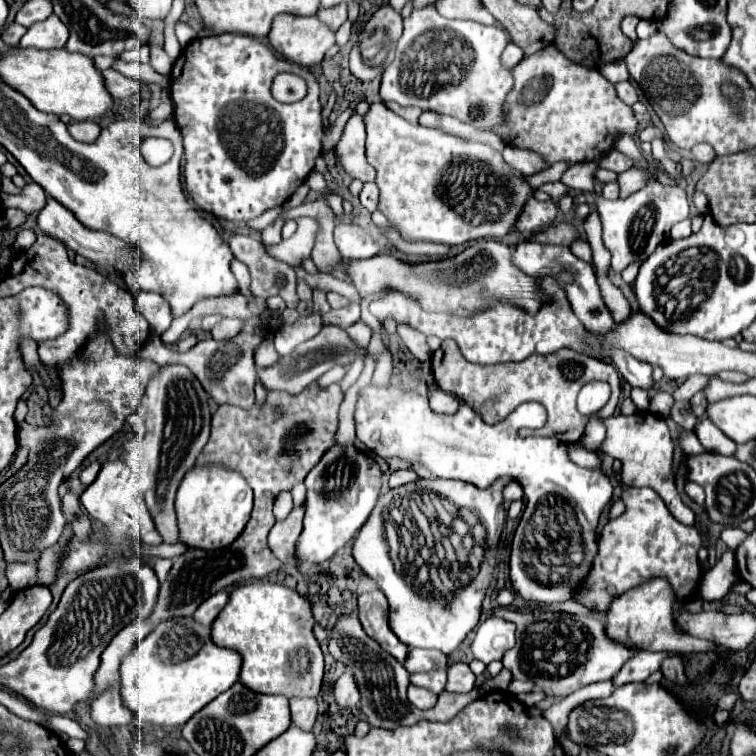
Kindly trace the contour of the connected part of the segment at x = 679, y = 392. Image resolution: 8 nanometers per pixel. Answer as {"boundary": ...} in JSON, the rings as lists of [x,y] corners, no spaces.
{"boundary":[[[694,375],[694,377],[688,377],[676,391],[674,391],[674,399],[676,401],[690,401],[690,397],[694,393],[698,393],[700,389],[704,389],[704,385],[708,383],[710,377],[706,375]]]}

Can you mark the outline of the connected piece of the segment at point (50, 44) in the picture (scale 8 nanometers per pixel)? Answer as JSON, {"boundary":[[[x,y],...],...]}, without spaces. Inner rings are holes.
{"boundary":[[[50,15],[48,19],[38,21],[28,29],[28,33],[20,41],[20,47],[56,49],[56,47],[64,47],[66,41],[68,41],[66,25],[56,15]]]}

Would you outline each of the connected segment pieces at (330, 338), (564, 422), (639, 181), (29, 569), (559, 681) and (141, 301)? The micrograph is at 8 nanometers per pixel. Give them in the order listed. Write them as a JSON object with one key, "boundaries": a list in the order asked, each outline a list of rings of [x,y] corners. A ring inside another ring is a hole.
{"boundaries":[[[[324,325],[322,331],[314,339],[306,341],[296,351],[294,357],[292,357],[292,353],[286,357],[280,357],[280,361],[276,365],[258,369],[258,375],[260,375],[260,383],[266,387],[266,391],[286,391],[290,395],[296,395],[302,389],[306,389],[312,381],[316,381],[322,373],[332,369],[334,365],[350,365],[354,361],[354,357],[356,357],[356,347],[350,341],[350,337],[346,335],[346,331],[340,329],[338,325]]],[[[452,339],[442,341],[440,349],[432,355],[432,371],[436,383],[446,393],[462,399],[470,405],[486,423],[496,423],[504,419],[510,411],[514,411],[522,401],[542,403],[548,411],[546,425],[538,429],[542,437],[556,437],[562,443],[576,443],[584,435],[586,417],[576,409],[576,395],[592,379],[608,381],[612,387],[612,395],[608,405],[604,405],[604,415],[612,415],[620,397],[620,375],[618,371],[604,361],[598,361],[588,355],[578,355],[568,349],[560,349],[550,355],[534,353],[520,363],[504,363],[504,365],[476,365],[470,363],[458,345]]],[[[630,167],[618,175],[618,185],[620,185],[620,197],[628,197],[644,185],[644,175],[642,171]]],[[[10,563],[6,567],[6,577],[14,591],[36,585],[36,563]]],[[[494,605],[492,615],[504,617],[508,621],[514,621],[518,631],[516,631],[516,647],[508,651],[502,659],[504,667],[512,673],[514,679],[520,681],[532,681],[536,689],[540,689],[546,697],[566,697],[574,691],[578,691],[584,685],[598,683],[598,681],[608,681],[612,679],[622,663],[636,655],[640,649],[630,649],[624,645],[618,645],[610,641],[604,633],[604,619],[602,617],[590,617],[590,615],[570,615],[570,613],[530,613],[530,615],[520,615],[512,609]]],[[[140,291],[136,295],[136,311],[140,311],[148,319],[152,331],[158,333],[158,335],[162,335],[172,323],[170,305],[158,293]]]]}

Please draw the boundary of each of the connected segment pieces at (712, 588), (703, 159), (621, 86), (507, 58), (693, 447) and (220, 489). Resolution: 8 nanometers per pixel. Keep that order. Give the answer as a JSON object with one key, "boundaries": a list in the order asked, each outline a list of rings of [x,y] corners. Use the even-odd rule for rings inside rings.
{"boundaries":[[[[726,551],[720,557],[720,561],[704,573],[700,597],[704,601],[720,601],[734,585],[734,579],[736,579],[736,559],[732,551]]],[[[698,143],[692,147],[692,153],[694,153],[694,159],[698,159],[700,163],[708,163],[710,159],[716,157],[714,153],[714,147],[708,145],[708,143]]],[[[622,81],[622,83],[616,83],[616,91],[618,91],[618,97],[626,103],[626,105],[634,105],[638,101],[638,95],[636,95],[636,89],[628,83],[628,81]]],[[[508,43],[506,45],[506,49],[504,49],[504,53],[502,53],[502,65],[504,67],[514,67],[516,63],[520,63],[522,61],[522,57],[524,57],[524,53],[522,53],[522,49],[518,47],[518,45],[514,45],[514,43]]],[[[682,429],[680,435],[678,435],[678,441],[680,441],[682,451],[688,453],[688,455],[694,455],[694,453],[702,453],[702,451],[704,451],[704,447],[700,445],[700,441],[698,441],[698,437],[696,437],[694,431]]],[[[222,465],[194,467],[190,469],[176,495],[176,513],[180,523],[180,541],[188,549],[216,551],[232,545],[244,531],[252,511],[252,495],[246,479],[238,471],[230,471]]]]}

